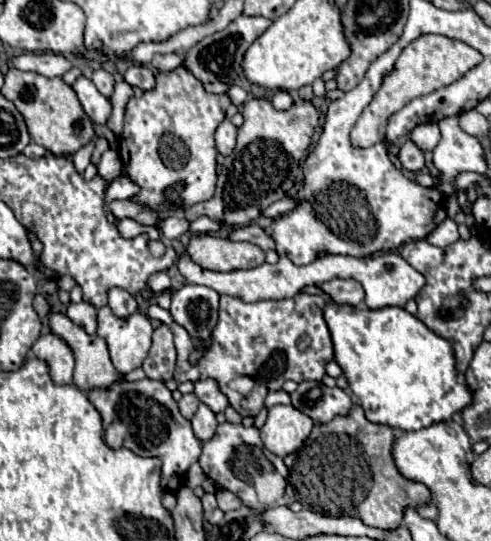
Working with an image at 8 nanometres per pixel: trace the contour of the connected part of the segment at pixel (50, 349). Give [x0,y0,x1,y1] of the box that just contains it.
[32,333,74,385]

